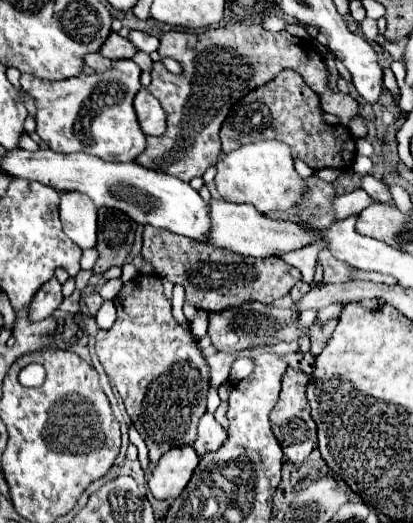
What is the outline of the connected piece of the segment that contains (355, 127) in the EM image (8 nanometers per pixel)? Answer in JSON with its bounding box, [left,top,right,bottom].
[348,115,368,139]

